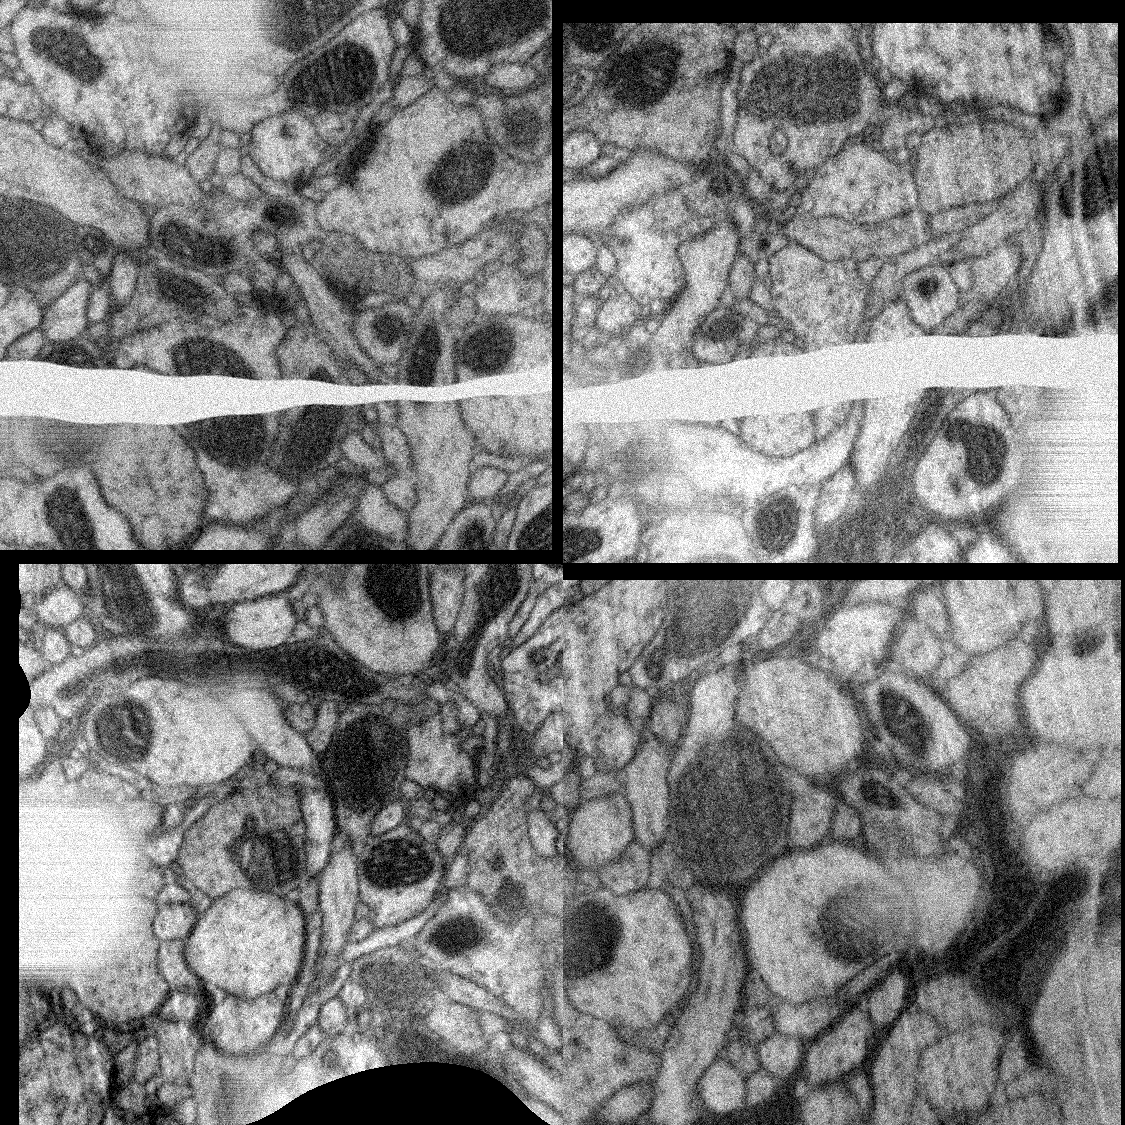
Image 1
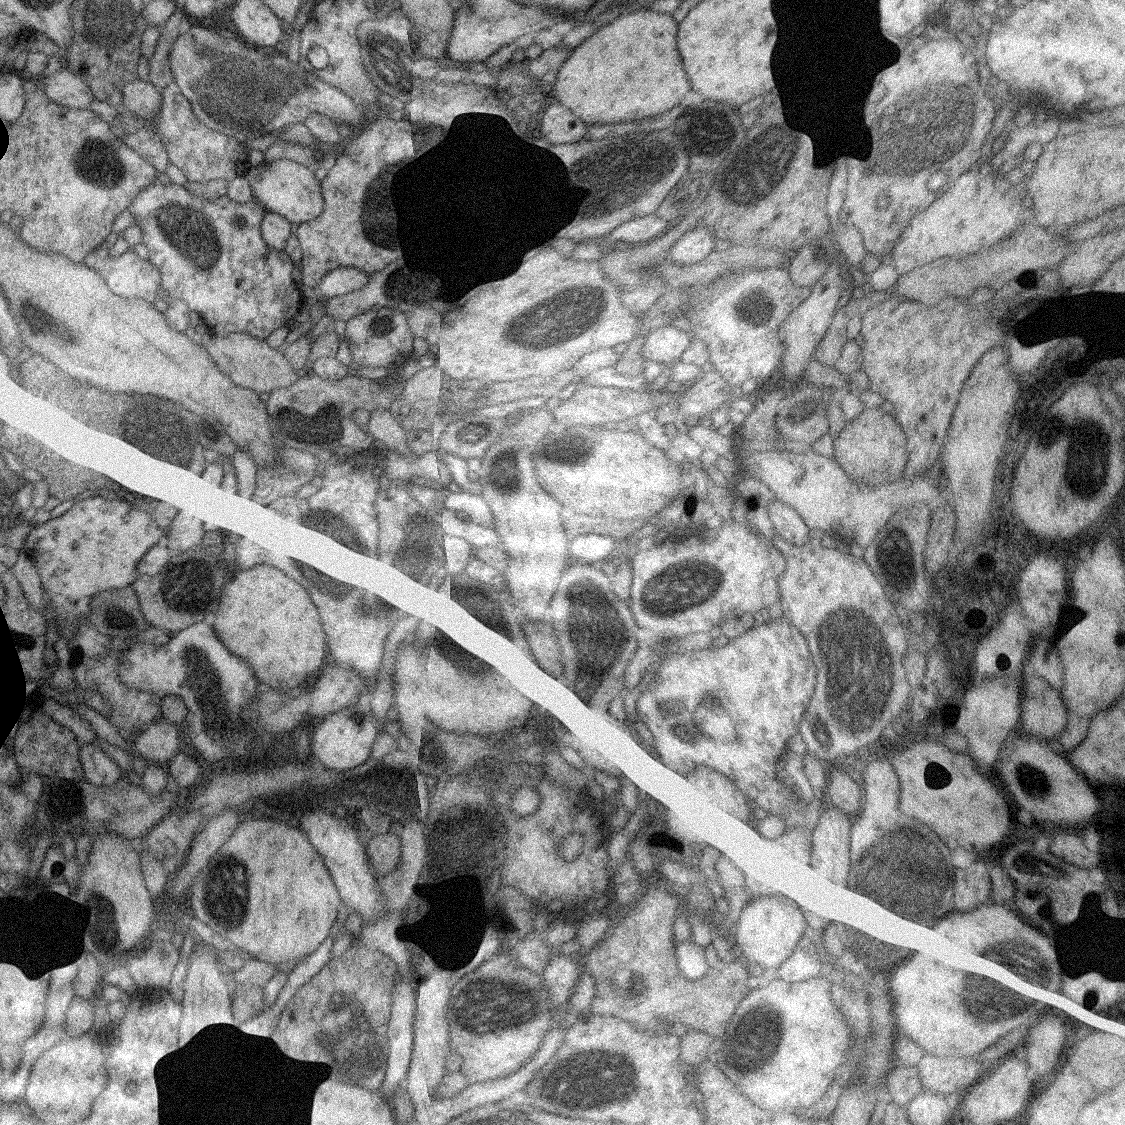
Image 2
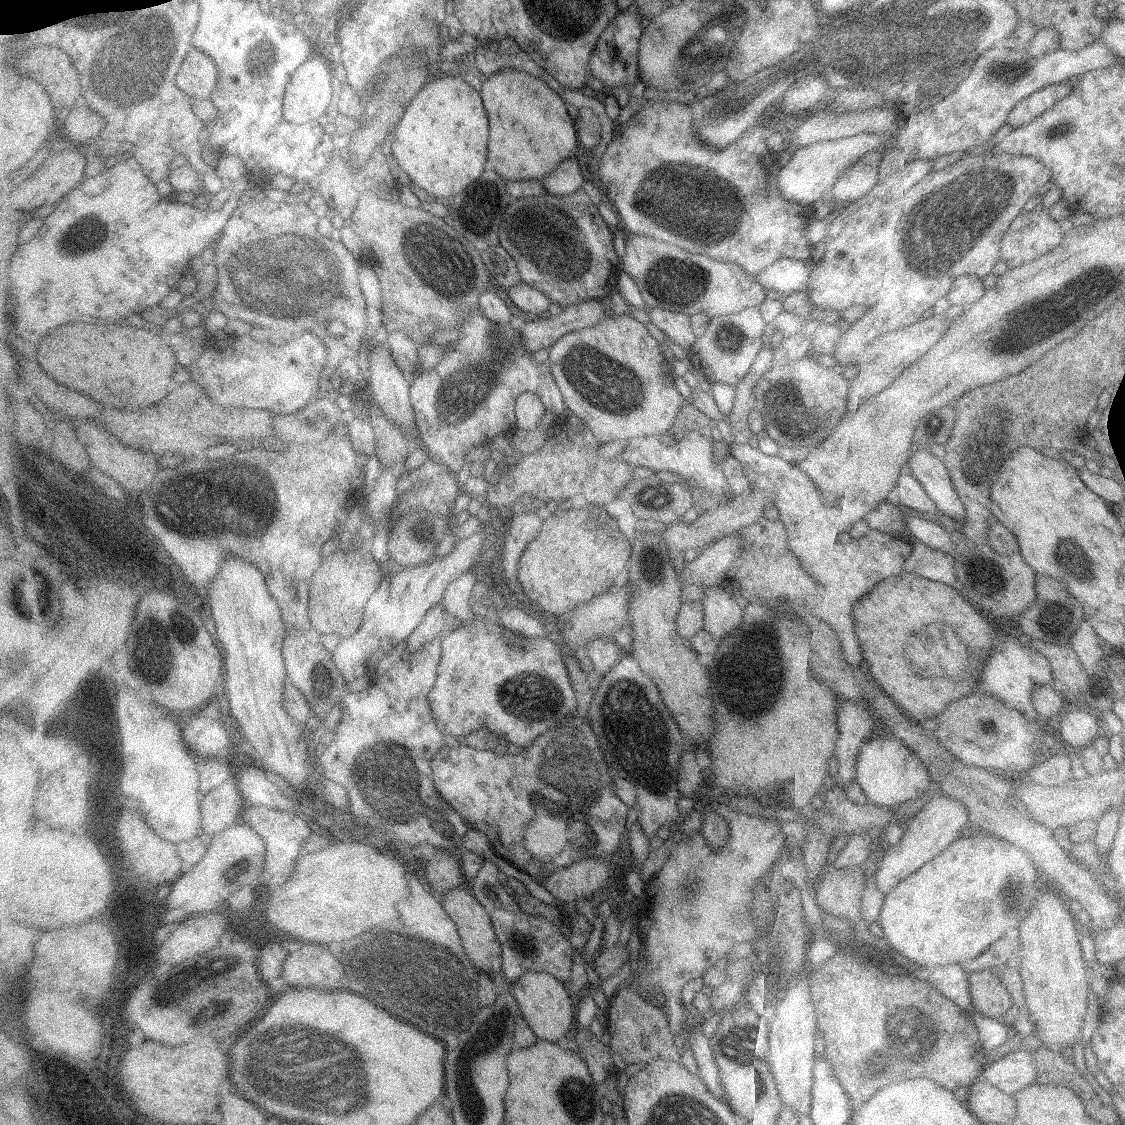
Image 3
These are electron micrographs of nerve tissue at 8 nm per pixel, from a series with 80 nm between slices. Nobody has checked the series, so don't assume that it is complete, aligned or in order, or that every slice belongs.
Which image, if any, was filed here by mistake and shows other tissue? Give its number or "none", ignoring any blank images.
none

